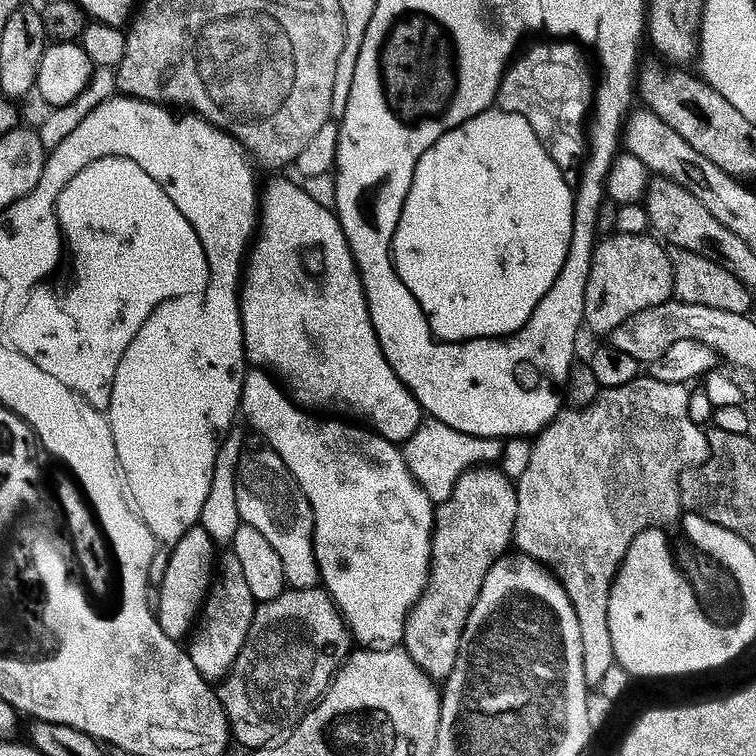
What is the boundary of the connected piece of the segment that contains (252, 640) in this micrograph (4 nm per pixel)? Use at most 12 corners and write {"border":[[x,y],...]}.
{"border":[[323,587],[257,603],[218,684],[231,739],[269,747],[353,644]]}

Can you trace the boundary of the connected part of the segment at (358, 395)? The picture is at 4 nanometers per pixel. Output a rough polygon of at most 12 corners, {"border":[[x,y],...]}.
{"border":[[260,200],[240,291],[249,365],[400,446],[386,362],[335,211]]}

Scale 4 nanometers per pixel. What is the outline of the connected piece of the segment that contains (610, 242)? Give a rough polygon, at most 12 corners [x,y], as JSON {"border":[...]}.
{"border":[[616,232],[592,249],[584,324],[611,334],[673,299],[669,249]]}

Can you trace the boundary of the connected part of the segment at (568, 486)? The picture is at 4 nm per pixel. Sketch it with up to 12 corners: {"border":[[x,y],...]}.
{"border":[[689,389],[561,410],[515,481],[517,553],[564,587],[582,674],[616,663],[630,542],[708,457]]}

